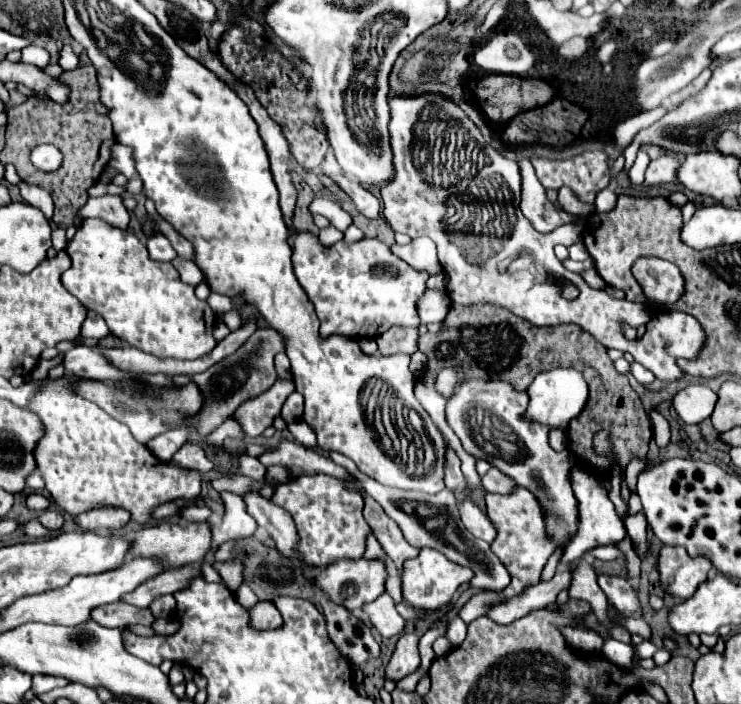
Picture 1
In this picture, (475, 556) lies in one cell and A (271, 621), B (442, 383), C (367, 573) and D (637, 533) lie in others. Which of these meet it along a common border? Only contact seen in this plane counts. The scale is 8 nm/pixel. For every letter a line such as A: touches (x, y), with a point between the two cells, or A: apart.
A: apart
B: apart
C: apart
D: apart

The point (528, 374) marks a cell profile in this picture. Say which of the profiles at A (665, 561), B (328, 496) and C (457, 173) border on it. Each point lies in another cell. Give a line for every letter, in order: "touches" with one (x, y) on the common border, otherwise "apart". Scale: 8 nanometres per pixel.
A: apart
B: apart
C: touches (533, 323)

